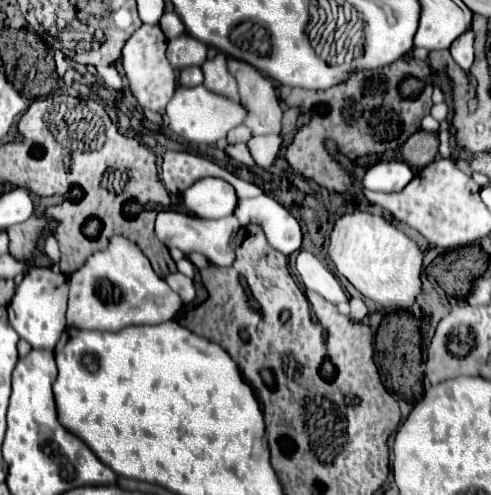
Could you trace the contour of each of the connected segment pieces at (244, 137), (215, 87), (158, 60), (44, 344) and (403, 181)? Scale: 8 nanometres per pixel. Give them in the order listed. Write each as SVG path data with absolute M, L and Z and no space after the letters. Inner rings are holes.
M236 126L236 128L232 128L230 132L228 132L228 142L230 144L236 144L236 142L248 142L250 140L250 136L252 136L252 132L246 128L246 126Z
M222 52L216 58L206 60L202 64L202 72L204 72L204 86L210 92L220 94L220 96L224 96L228 100L238 100L236 80L228 72L228 68L226 68L226 56Z
M142 24L130 36L130 40L126 42L126 46L122 50L122 66L124 66L124 74L130 84L130 90L136 98L136 102L144 110L158 114L160 110L164 110L168 106L168 102L176 90L176 74L166 58L166 36L162 34L160 26Z
M30 268L24 276L22 284L8 306L10 326L18 332L22 340L26 340L32 348L54 350L60 334L66 328L66 300L68 300L68 278L64 274L54 274L50 268Z
M378 162L368 168L362 182L374 192L400 192L412 178L414 172L406 162Z

